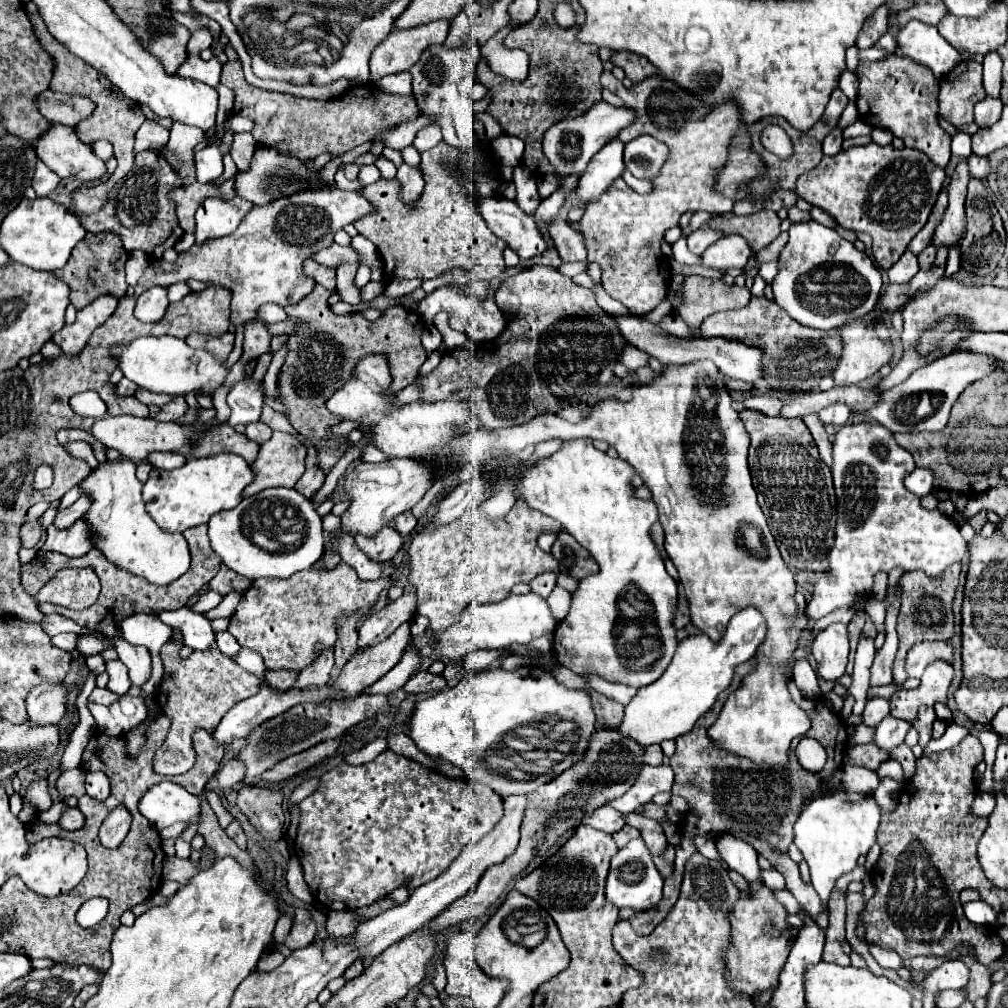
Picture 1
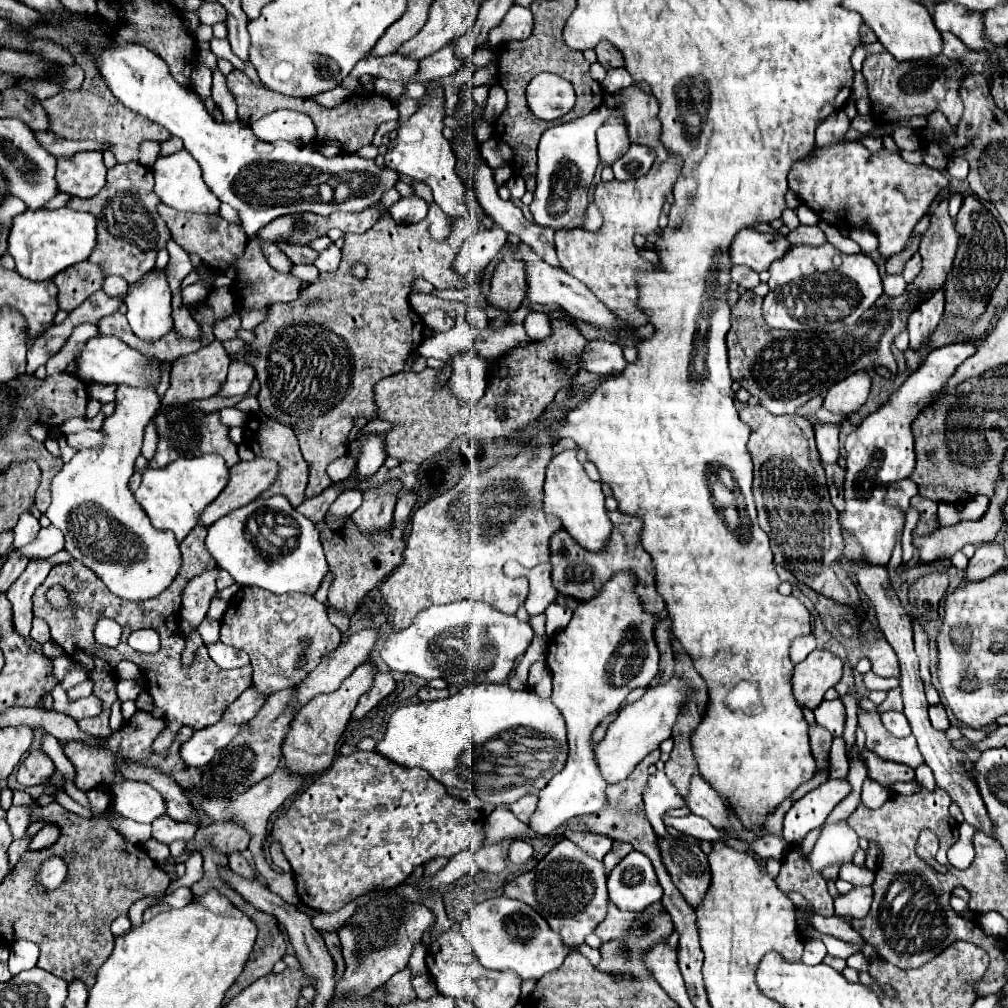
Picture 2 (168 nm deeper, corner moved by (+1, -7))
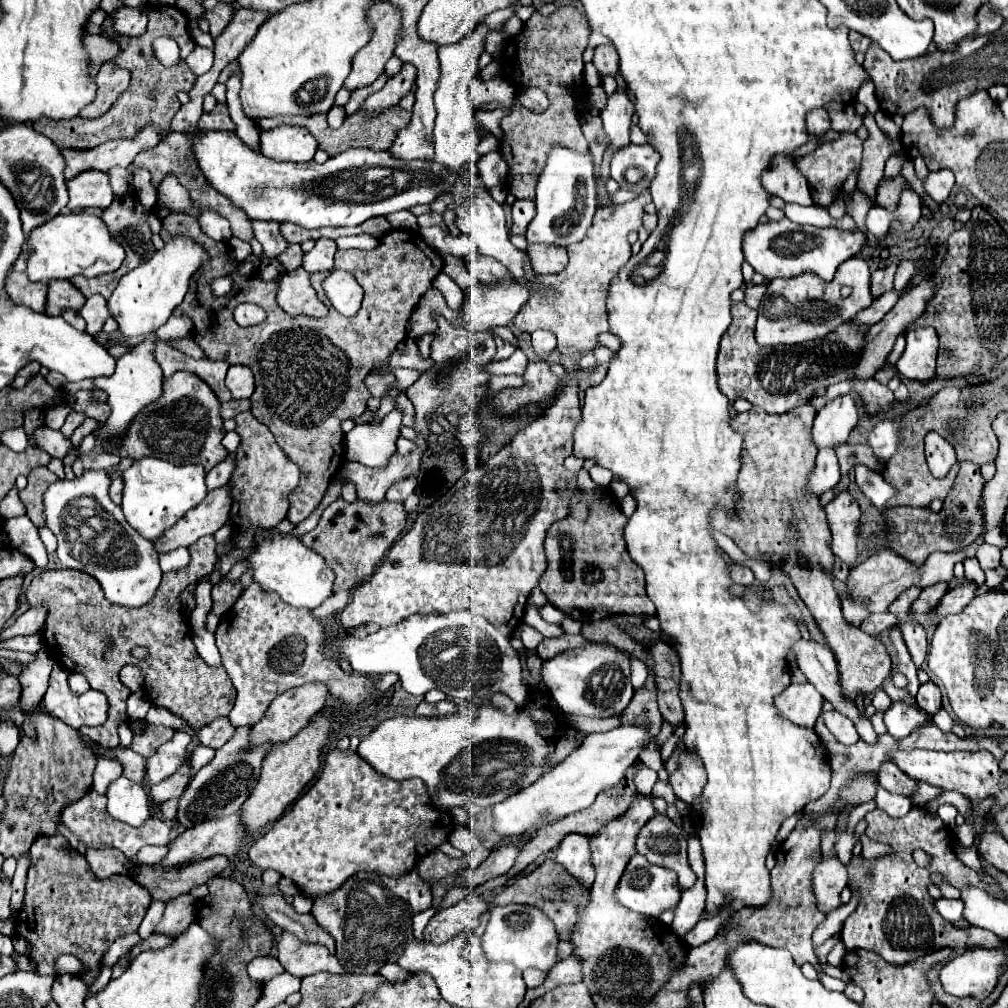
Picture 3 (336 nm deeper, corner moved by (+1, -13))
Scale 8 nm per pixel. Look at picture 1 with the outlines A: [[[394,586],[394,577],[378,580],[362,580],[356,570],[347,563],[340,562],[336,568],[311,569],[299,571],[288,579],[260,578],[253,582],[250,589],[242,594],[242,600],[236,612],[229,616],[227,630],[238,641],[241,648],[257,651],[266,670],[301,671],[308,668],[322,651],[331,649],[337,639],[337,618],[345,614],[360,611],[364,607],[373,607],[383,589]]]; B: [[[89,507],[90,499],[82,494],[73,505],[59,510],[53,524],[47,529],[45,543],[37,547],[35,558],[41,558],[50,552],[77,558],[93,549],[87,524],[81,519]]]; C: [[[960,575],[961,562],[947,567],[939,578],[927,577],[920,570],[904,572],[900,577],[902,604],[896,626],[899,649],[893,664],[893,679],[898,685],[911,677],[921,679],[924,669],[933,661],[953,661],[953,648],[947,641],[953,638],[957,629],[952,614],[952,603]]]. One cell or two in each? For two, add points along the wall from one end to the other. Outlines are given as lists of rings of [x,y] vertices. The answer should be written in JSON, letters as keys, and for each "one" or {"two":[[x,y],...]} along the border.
{"A":"one","B":{"two":[[80,518],[68,528],[58,528],[53,523]]},"C":{"two":[[946,642],[921,641],[915,643],[905,655],[904,670],[909,677]]}}

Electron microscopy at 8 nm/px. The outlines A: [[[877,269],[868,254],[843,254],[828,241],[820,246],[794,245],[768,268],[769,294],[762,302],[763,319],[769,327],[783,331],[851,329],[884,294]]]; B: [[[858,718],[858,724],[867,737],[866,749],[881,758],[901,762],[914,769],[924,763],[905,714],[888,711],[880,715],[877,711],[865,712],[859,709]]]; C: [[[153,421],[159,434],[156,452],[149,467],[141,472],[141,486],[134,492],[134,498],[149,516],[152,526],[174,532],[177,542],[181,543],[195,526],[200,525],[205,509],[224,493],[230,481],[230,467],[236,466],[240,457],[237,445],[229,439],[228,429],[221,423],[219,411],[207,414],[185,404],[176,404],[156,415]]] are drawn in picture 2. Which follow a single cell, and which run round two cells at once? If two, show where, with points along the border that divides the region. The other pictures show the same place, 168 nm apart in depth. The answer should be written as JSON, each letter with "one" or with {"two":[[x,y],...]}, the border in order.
{"A":"one","B":{"two":[[880,715],[879,721],[894,736],[905,737],[909,734],[911,735]]},"C":{"two":[[149,467],[160,468],[177,458],[193,457],[202,453],[217,453],[229,467]]}}

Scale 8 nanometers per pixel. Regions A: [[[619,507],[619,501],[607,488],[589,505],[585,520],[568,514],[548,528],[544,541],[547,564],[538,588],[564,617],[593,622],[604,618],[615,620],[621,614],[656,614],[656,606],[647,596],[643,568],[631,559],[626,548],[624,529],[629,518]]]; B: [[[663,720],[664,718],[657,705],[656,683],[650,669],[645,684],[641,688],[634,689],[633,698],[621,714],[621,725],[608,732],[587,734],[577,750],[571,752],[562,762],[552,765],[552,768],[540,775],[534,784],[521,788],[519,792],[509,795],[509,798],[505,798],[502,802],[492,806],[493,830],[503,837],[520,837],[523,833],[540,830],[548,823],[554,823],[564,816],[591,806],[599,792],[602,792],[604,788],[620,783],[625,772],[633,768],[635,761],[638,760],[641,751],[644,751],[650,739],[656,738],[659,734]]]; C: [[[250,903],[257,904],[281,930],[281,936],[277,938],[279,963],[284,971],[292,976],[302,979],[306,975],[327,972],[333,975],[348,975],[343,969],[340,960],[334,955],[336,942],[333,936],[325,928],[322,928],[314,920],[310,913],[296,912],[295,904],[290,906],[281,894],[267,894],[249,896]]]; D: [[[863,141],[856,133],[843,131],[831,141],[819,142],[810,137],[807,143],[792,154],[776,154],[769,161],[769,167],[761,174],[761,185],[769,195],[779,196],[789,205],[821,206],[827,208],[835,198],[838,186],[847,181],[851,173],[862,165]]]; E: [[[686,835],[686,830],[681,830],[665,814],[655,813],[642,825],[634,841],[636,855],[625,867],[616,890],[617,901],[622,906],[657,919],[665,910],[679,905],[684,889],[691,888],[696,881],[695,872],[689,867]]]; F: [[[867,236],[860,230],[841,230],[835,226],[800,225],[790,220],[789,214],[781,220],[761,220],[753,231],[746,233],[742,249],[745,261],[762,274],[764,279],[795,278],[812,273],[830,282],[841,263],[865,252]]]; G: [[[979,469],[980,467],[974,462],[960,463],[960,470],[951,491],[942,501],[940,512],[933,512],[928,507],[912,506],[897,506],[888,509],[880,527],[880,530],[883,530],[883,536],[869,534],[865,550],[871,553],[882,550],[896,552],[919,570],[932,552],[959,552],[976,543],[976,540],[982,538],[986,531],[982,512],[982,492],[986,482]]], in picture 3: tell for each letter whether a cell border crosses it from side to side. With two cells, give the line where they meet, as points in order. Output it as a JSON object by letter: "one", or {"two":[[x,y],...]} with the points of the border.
{"A":"one","B":{"two":[[621,725],[642,726],[650,738]]},"C":{"two":[[283,931],[291,931],[301,941],[321,943],[333,953]]},"D":{"two":[[821,142],[816,148],[803,155],[797,161],[797,169],[808,183],[814,204]]},"E":{"two":[[636,854],[643,855],[651,863],[671,868],[677,874],[677,881],[683,889]]},"F":"one","G":"one"}

